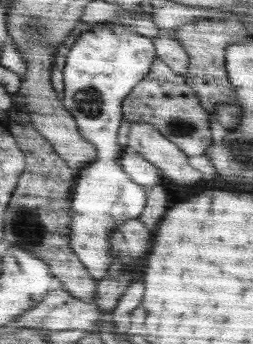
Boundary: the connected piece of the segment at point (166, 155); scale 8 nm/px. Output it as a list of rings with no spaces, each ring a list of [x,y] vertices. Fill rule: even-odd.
[[[146,123],[135,124],[129,128],[127,137],[130,150],[141,154],[172,181],[186,187],[204,183],[203,174],[189,165],[188,156],[159,129]]]

